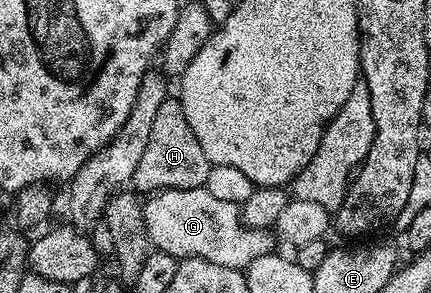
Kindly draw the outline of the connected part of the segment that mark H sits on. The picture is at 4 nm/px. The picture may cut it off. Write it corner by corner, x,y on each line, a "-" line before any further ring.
179,99
164,100
158,110
158,118
154,118
154,126
150,126
150,139
146,142
146,150
142,153
142,159
138,161
138,170
134,170
132,184
135,191
140,194
155,194
171,188
174,190
202,188
208,177
209,167
206,154
202,154
202,146
198,146
198,138
194,138
194,130
190,130
190,122
186,122

